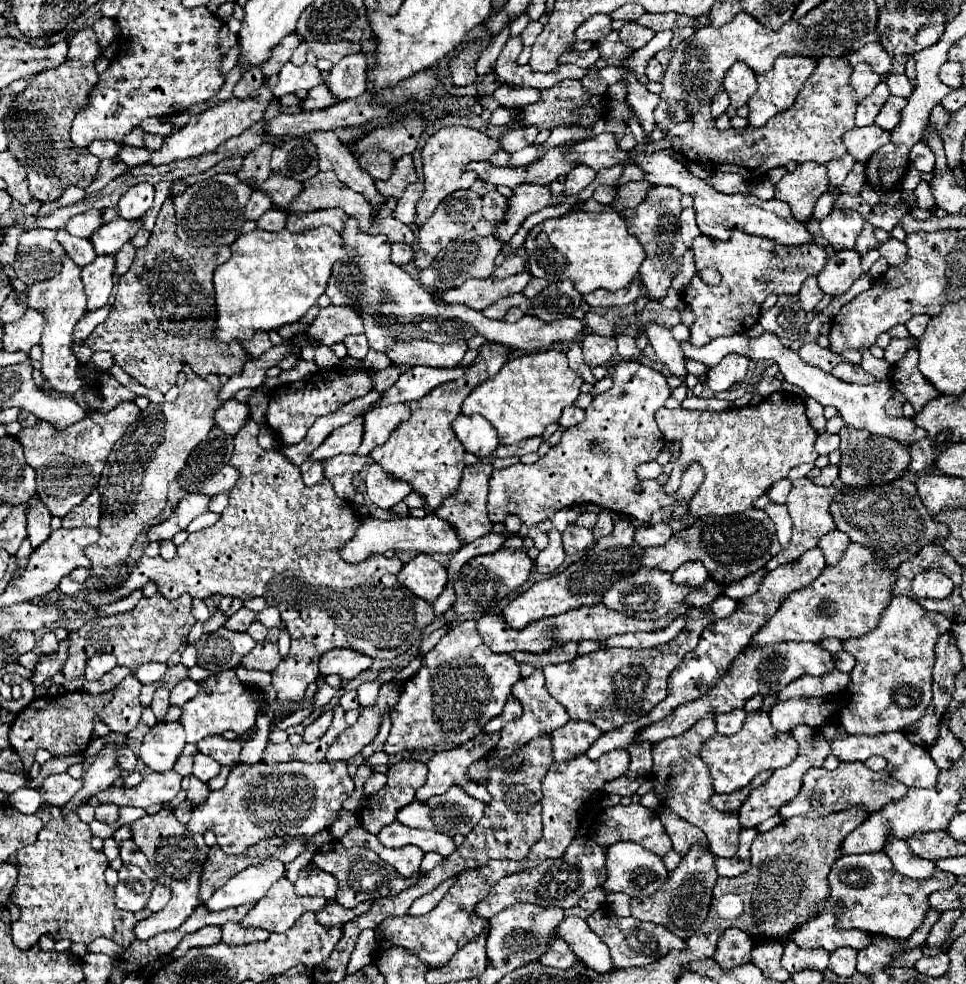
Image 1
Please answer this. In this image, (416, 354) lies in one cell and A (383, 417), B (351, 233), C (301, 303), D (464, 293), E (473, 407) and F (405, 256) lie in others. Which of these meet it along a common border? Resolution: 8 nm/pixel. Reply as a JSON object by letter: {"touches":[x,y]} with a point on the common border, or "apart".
{"A":"apart","B":{"touches":[424,339]},"C":"apart","D":"apart","E":"apart","F":"apart"}

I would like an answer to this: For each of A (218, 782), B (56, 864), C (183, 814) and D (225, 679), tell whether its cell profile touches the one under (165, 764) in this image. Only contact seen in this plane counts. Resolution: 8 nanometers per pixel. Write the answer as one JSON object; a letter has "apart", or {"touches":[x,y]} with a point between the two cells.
{"A":"apart","B":"apart","C":"apart","D":{"touches":[184,730]}}

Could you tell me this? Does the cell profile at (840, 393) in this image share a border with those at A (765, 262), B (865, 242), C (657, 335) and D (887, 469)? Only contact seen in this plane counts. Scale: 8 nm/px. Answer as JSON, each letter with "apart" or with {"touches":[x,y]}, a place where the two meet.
{"A":{"touches":[714,338]},"B":"apart","C":{"touches":[682,351]},"D":{"touches":[876,434]}}

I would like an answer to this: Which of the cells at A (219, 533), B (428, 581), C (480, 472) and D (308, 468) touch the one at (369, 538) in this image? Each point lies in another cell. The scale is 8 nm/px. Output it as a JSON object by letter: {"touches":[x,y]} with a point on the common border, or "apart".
{"A":{"touches":[354,563]},"B":{"touches":[423,552]},"C":{"touches":[450,525]},"D":"apart"}

